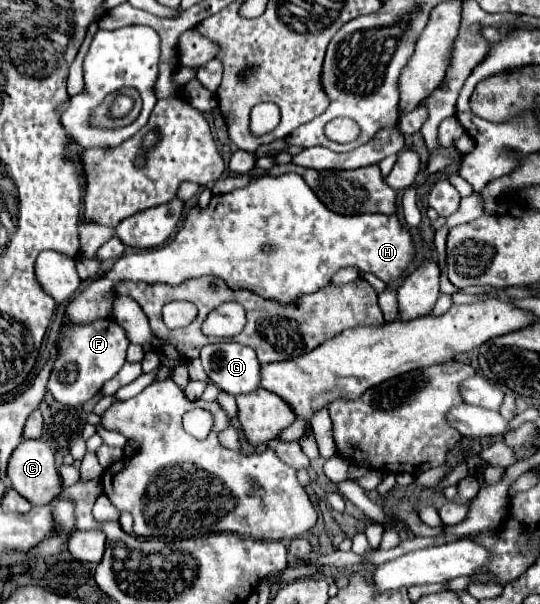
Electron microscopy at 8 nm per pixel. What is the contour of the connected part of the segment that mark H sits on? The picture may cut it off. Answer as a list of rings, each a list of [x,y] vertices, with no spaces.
[[[261,174],[251,178],[251,182],[243,188],[237,188],[223,196],[213,196],[209,206],[201,212],[197,206],[187,214],[181,230],[175,234],[175,240],[167,242],[159,250],[135,252],[121,256],[115,266],[99,280],[89,284],[71,304],[65,314],[71,322],[91,322],[95,318],[107,318],[111,314],[111,306],[115,300],[115,284],[121,280],[141,280],[141,282],[165,282],[165,284],[181,284],[189,278],[213,274],[227,282],[231,288],[245,288],[259,294],[265,300],[275,300],[279,304],[291,304],[305,294],[313,294],[327,286],[333,274],[345,266],[357,266],[361,272],[371,272],[381,278],[385,284],[395,282],[409,262],[415,256],[411,234],[399,224],[399,218],[385,214],[359,214],[359,216],[341,216],[325,208],[313,190],[303,182],[299,174],[283,174],[269,176]]]

